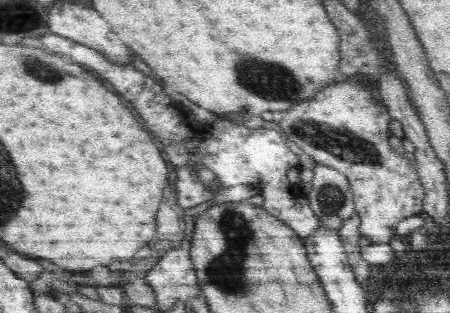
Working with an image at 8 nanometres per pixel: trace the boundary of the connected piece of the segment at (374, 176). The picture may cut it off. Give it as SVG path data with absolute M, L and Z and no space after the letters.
M343 74L319 86L307 98L281 112L278 123L283 135L296 144L297 148L304 150L311 159L315 159L319 166L343 174L353 194L355 211L360 214L358 232L367 236L371 243L388 242L402 219L422 214L424 191L418 182L415 165L410 156L399 155L389 146L389 138L392 136L389 123L393 123L393 118L388 113L388 108L379 100L374 83L359 74Z

